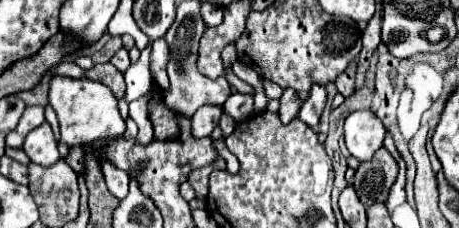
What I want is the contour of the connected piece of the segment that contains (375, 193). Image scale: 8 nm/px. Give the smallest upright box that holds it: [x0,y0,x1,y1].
[355,146,399,206]

